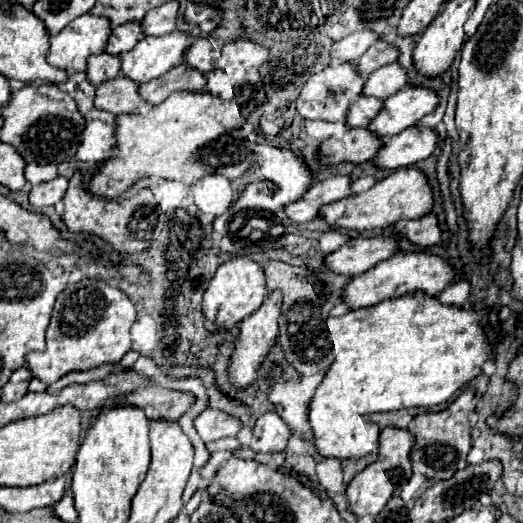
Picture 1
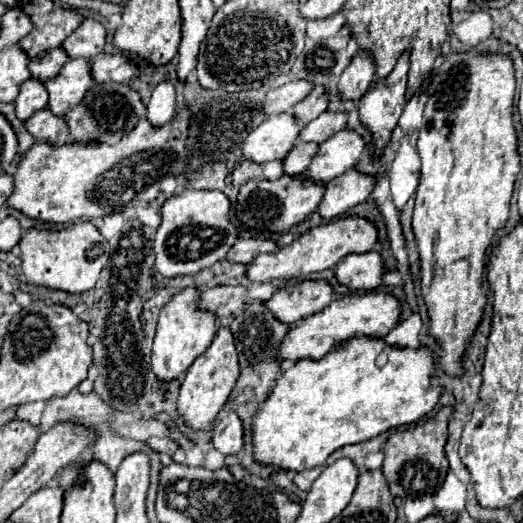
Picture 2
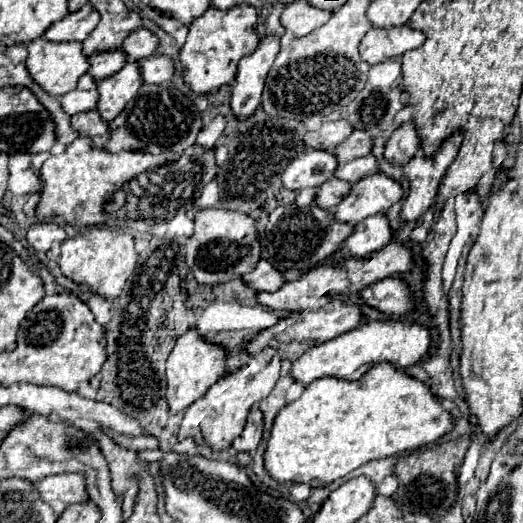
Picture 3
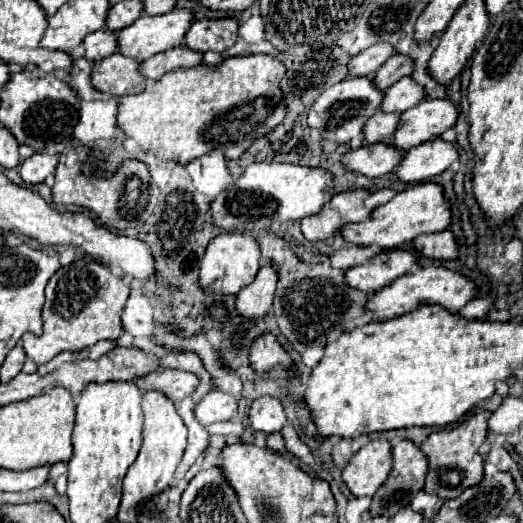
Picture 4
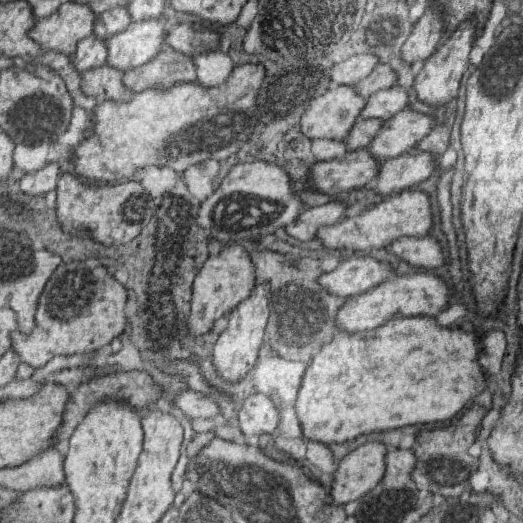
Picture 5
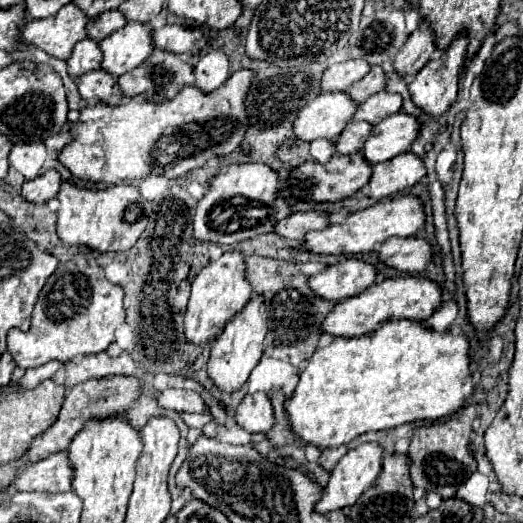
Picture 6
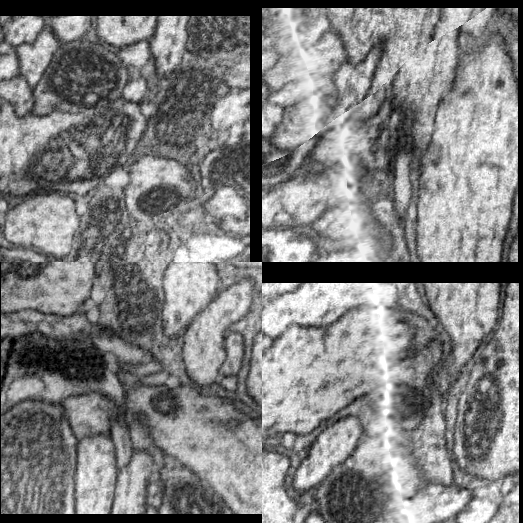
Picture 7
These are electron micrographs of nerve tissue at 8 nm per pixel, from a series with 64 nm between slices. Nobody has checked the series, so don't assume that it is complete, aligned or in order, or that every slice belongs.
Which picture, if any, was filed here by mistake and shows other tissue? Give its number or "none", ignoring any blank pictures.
none

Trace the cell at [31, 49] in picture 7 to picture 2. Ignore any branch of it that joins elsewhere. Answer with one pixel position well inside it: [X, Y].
[75, 81]

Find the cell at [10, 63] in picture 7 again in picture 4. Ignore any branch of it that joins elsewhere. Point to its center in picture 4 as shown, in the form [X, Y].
[101, 44]

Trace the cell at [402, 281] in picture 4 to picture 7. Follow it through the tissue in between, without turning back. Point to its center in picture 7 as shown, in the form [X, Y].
[323, 299]

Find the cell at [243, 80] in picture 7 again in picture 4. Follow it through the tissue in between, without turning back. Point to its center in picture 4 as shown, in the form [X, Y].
[366, 64]

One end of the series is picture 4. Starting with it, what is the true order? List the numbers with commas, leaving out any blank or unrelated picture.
4, 1, 5, 6, 2, 3, 7

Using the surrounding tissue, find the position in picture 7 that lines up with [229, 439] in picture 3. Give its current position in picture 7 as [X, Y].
[216, 364]

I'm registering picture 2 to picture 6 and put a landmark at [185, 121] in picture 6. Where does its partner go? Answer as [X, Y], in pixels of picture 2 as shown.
[140, 150]

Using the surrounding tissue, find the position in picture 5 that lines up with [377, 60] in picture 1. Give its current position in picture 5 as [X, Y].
[385, 78]

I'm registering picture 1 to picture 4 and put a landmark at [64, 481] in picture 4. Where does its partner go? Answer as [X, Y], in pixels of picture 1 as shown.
[72, 499]

